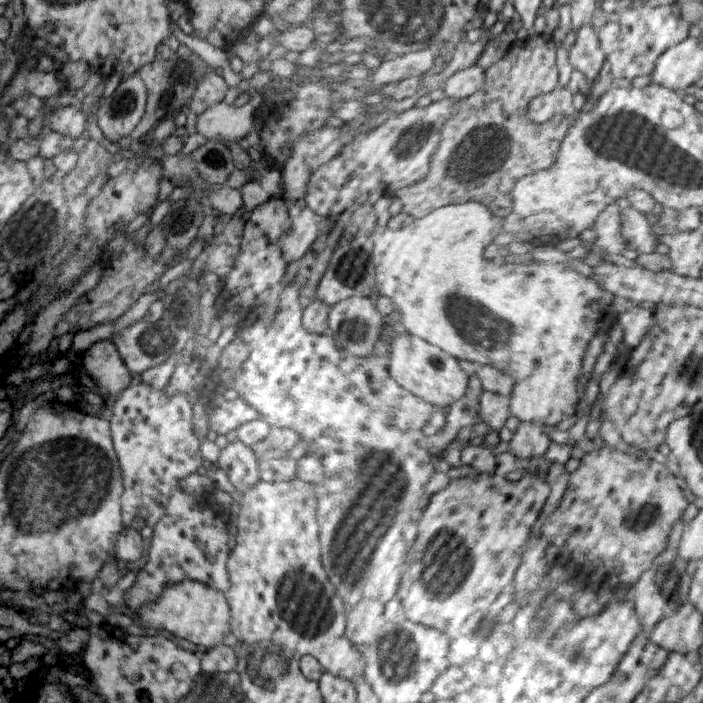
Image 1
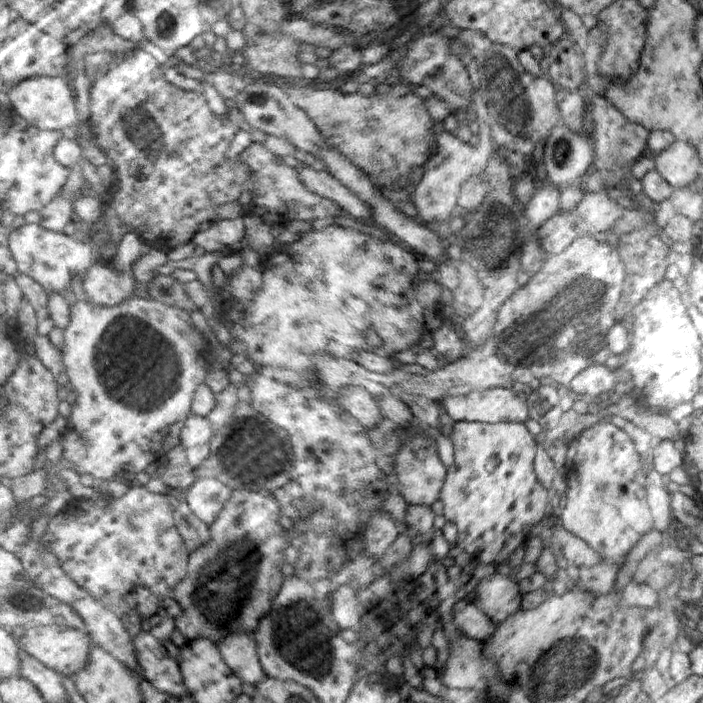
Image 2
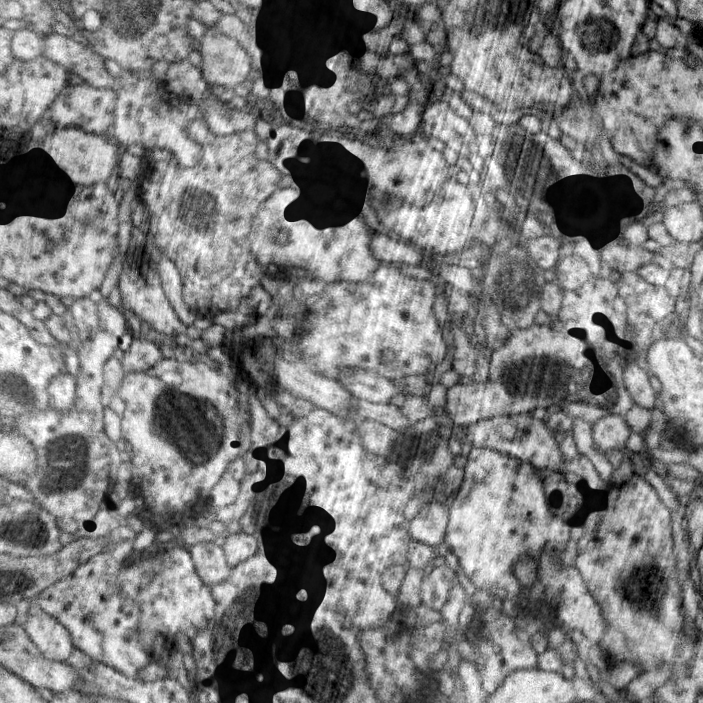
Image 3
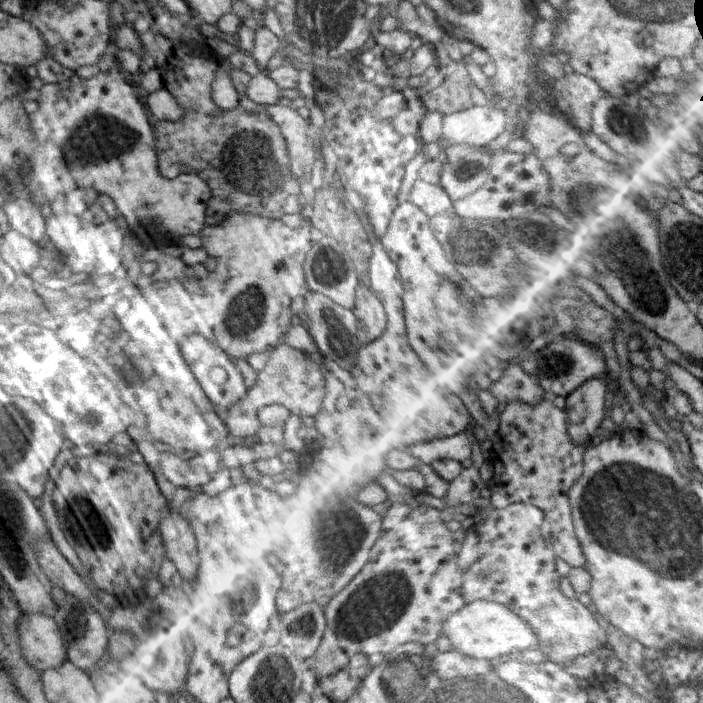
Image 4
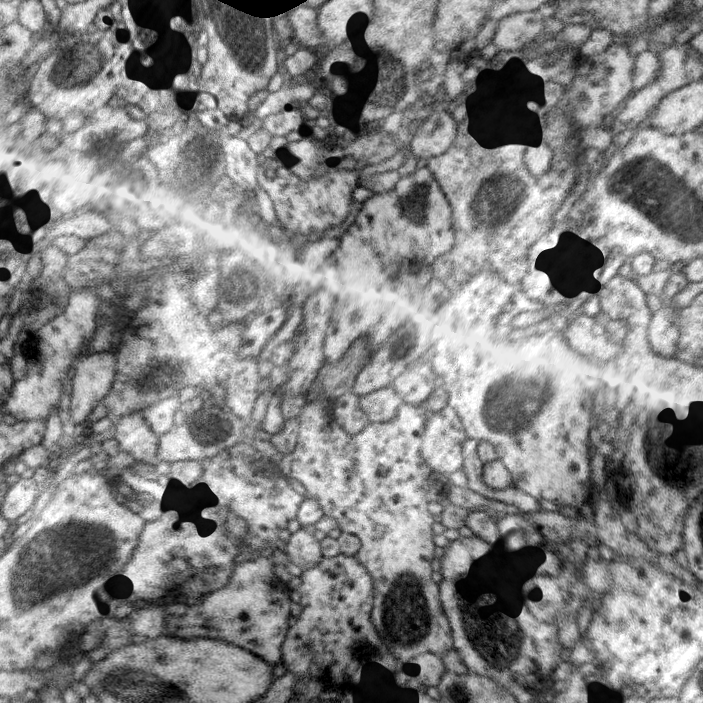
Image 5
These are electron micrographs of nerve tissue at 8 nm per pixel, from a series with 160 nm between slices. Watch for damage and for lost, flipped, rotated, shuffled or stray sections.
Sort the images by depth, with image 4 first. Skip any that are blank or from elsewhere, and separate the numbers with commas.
4, 1, 5, 3, 2

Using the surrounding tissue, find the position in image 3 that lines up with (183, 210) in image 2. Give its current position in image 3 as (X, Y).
(211, 274)

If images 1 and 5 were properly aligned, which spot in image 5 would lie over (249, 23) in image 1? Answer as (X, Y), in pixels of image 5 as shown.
(249, 112)

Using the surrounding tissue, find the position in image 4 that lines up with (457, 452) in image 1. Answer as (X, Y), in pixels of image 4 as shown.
(280, 463)

